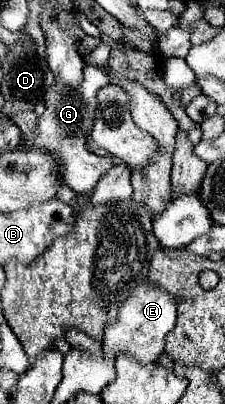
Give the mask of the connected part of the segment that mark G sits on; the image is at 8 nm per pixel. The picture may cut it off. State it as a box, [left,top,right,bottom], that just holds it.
[26,65,114,195]

